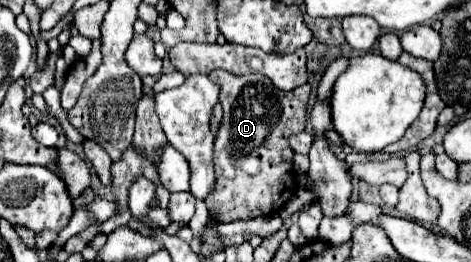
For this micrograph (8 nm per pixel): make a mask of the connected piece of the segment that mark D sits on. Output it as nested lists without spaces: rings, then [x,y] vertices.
[[[215,69],[209,77],[221,85],[223,119],[215,135],[215,187],[205,199],[207,207],[219,211],[221,223],[279,213],[297,191],[291,175],[293,149],[289,147],[289,137],[307,125],[311,87],[301,85],[285,93],[265,75],[247,73],[237,77],[225,69]]]

